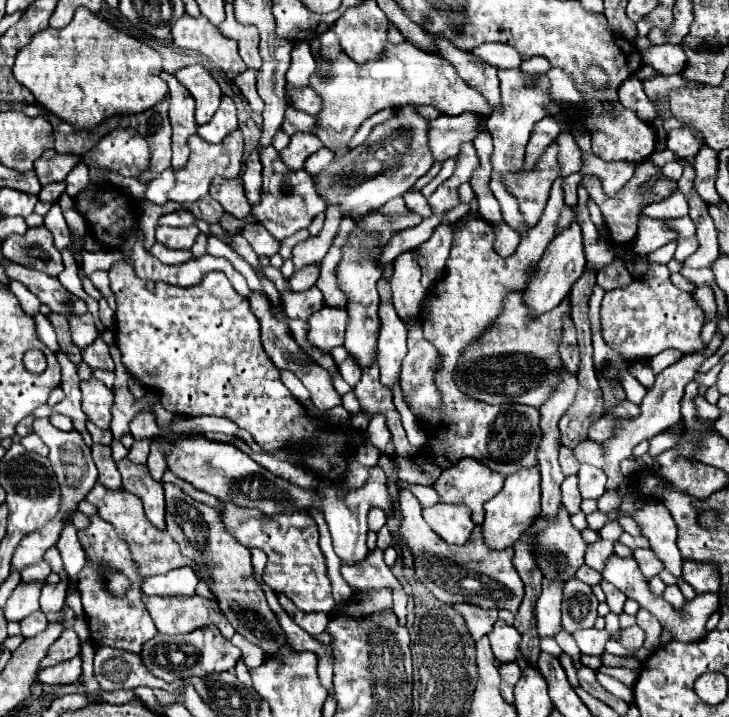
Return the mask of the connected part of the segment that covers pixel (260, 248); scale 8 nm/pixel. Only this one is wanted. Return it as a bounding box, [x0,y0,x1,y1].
[240,225,278,257]

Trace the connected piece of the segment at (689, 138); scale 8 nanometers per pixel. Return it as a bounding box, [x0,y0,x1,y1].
[666,129,702,157]

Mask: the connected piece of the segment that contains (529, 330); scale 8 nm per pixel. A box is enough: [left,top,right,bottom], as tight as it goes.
[456,291,570,409]

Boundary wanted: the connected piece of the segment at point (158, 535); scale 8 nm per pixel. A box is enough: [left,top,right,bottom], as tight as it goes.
[84,483,204,579]

